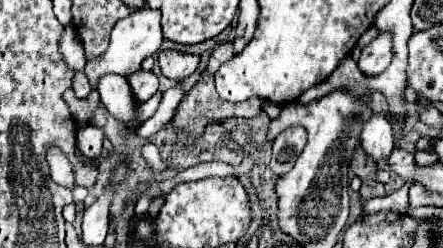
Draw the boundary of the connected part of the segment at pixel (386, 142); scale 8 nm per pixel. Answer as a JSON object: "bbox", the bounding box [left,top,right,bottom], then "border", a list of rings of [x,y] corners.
{"bbox":[361,112,393,162],"border":[[[373,112],[373,118],[363,126],[361,148],[375,162],[385,160],[389,152],[393,152],[393,132],[389,122],[383,118],[383,112]]]}

